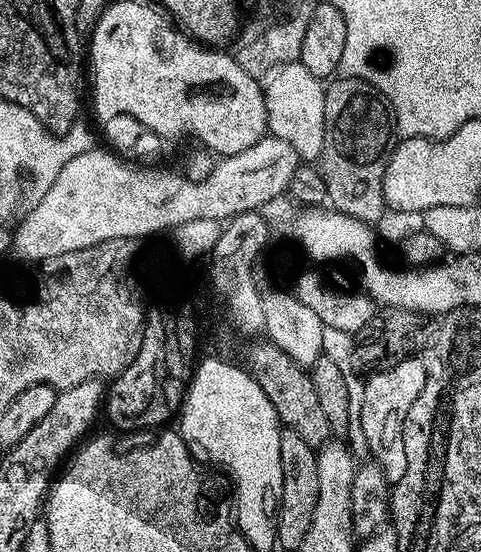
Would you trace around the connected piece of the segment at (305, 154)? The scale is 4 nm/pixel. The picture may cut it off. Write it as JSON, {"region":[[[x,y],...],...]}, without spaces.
{"region":[[[298,60],[271,70],[262,88],[268,116],[268,133],[290,143],[301,162],[319,162],[326,135],[325,82],[321,78],[310,75],[310,71],[306,71],[304,64]]]}

